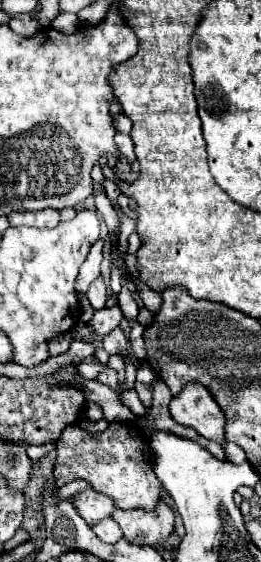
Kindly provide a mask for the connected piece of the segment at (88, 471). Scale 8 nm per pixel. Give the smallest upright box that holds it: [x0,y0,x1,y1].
[54,423,162,511]

